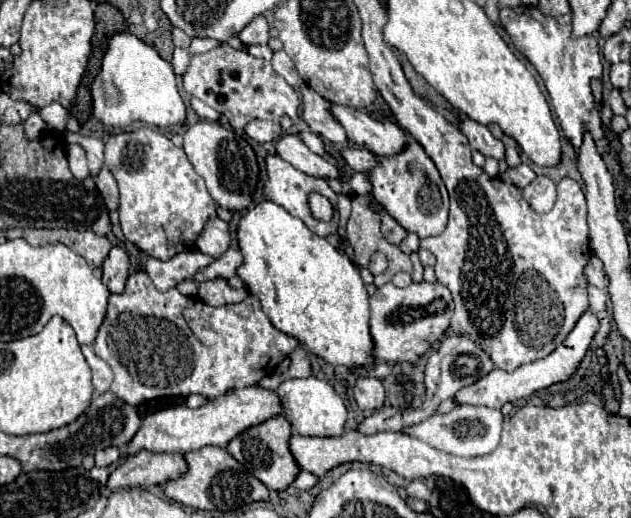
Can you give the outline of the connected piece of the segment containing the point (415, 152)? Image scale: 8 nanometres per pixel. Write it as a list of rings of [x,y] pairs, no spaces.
[[[412,140],[408,142],[406,150],[390,156],[380,158],[374,170],[370,170],[370,182],[372,182],[372,194],[376,202],[406,230],[414,232],[420,238],[438,236],[444,232],[448,222],[448,192],[446,186],[434,166],[434,162],[428,158],[424,148]]]

